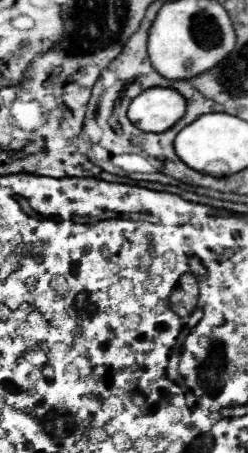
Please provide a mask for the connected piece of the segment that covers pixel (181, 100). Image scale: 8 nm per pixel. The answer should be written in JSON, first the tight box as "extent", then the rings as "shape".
{"extent":[127,87,187,133],"shape":[[[151,87],[131,101],[127,115],[141,131],[163,133],[185,115],[185,109],[187,101],[179,91],[171,87]]]}

